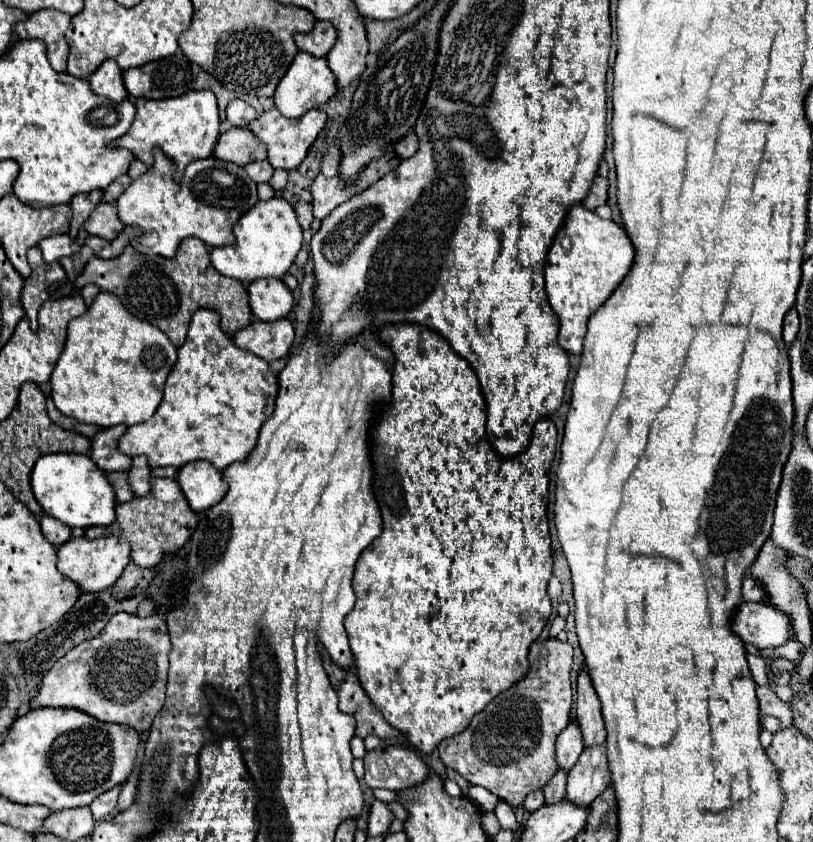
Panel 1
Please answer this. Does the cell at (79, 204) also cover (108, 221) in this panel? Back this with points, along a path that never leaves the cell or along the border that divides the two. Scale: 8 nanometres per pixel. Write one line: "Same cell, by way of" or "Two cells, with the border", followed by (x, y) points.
Two cells, with the border (84, 227), (85, 222), (89, 219), (89, 216), (91, 215), (91, 212), (93, 212), (93, 210), (95, 210), (95, 208), (101, 202)

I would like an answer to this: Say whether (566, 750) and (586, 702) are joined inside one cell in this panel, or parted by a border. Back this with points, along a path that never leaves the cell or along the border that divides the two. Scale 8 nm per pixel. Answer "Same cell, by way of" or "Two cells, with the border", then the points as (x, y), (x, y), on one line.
Two cells, with the border (576, 717), (578, 718), (580, 724), (580, 733), (582, 733), (584, 745), (586, 747)

